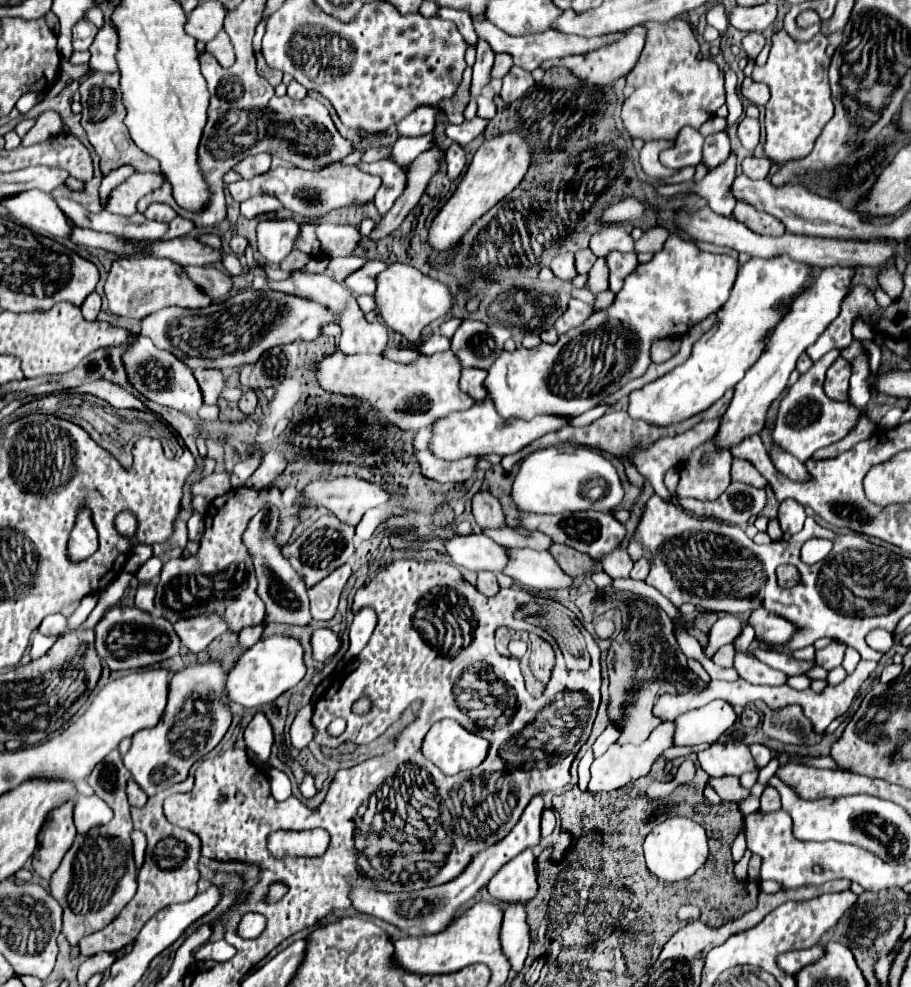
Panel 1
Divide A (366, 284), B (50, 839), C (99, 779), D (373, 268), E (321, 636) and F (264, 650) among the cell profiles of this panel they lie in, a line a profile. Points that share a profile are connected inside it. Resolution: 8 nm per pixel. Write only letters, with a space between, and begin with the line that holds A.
A D
B
C
E
F

